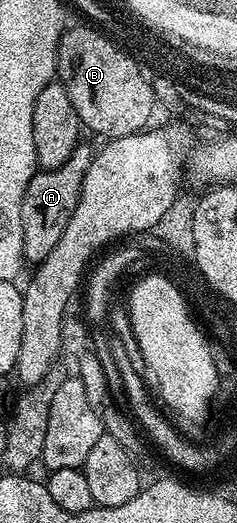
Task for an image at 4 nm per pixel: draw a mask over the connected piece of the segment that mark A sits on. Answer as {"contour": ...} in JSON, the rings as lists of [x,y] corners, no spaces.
{"contour":[[[78,145],[66,161],[66,165],[58,165],[53,171],[37,170],[30,185],[26,185],[22,197],[22,253],[29,264],[38,265],[62,238],[62,229],[66,229],[66,221],[74,213],[78,205],[78,197],[82,189],[82,181],[86,177],[86,169],[90,169],[93,148]]]}

